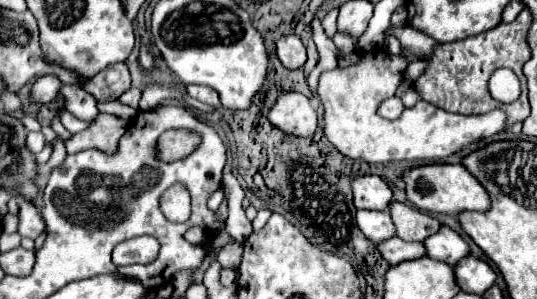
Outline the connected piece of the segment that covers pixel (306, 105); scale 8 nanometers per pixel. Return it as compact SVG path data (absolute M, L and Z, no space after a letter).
M301 92L281 94L267 114L269 122L293 136L311 136L317 130L317 114L311 100Z

